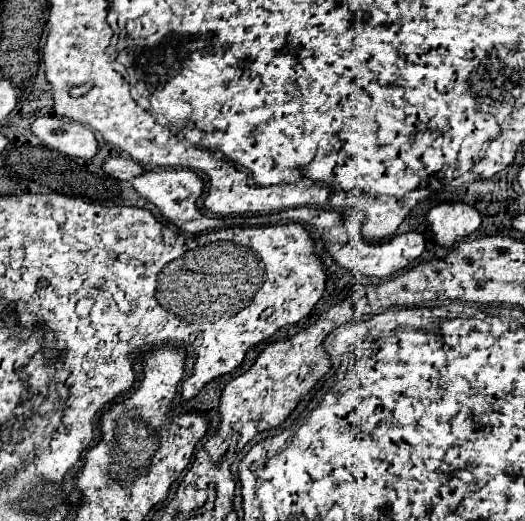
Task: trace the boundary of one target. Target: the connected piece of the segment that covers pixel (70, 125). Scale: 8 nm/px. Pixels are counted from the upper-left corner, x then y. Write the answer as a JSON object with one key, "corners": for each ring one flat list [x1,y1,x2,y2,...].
{"corners":[[47,116,37,118,29,130,63,154,79,158,93,158,97,154,97,140,93,132,81,122,67,122,65,118]]}

